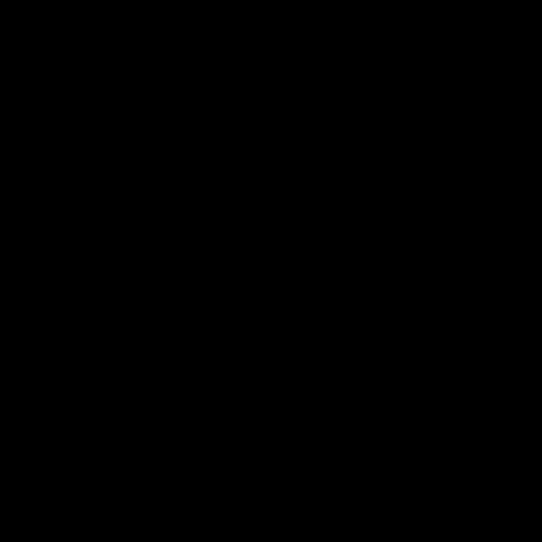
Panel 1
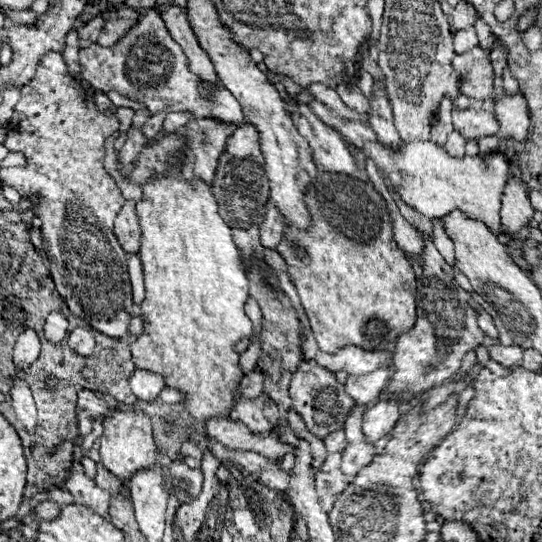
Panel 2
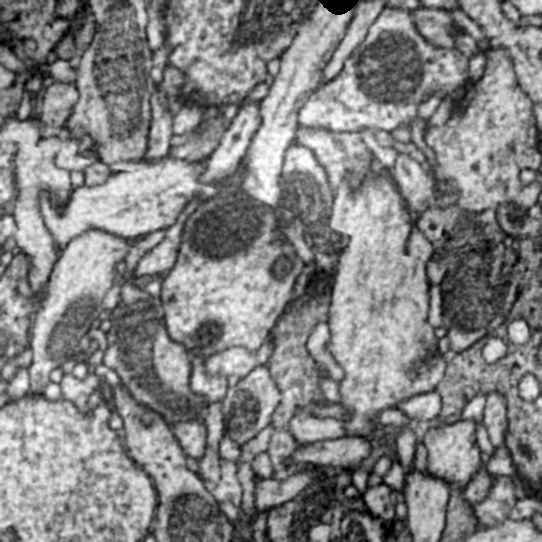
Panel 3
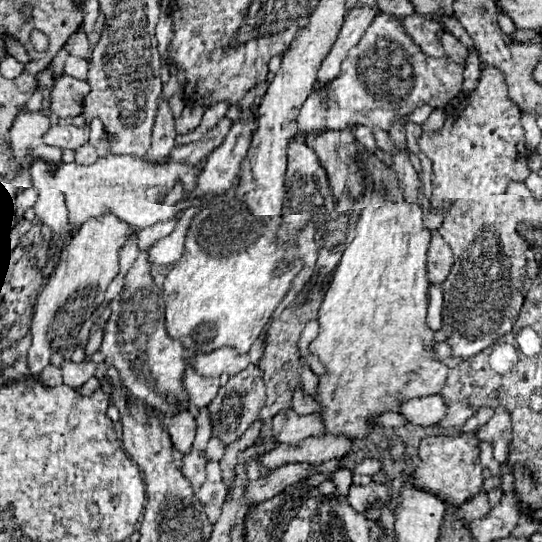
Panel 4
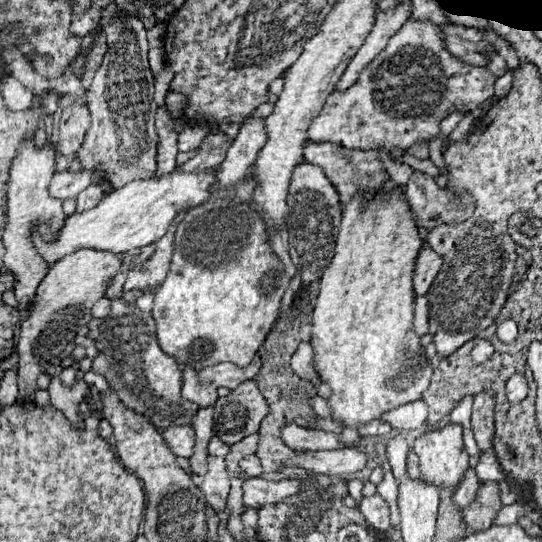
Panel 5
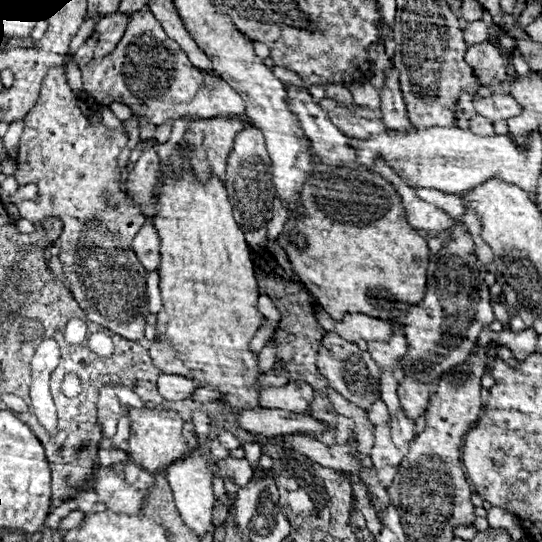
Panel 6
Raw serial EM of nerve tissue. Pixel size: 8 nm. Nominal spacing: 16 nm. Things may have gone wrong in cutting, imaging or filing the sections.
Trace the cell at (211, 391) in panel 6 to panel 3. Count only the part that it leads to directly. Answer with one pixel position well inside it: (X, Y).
(389, 418)

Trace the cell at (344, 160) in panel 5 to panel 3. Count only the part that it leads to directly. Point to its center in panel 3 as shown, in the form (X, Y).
(344, 155)

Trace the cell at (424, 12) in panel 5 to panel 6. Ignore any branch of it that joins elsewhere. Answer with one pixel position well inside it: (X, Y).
(132, 0)

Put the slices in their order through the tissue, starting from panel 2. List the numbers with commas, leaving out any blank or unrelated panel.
2, 4, 6, 3, 5

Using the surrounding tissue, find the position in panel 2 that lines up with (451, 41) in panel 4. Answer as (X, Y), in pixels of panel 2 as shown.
(91, 28)

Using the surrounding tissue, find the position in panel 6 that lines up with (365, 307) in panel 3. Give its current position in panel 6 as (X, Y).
(221, 285)

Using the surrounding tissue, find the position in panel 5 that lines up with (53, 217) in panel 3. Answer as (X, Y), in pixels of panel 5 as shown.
(42, 242)

